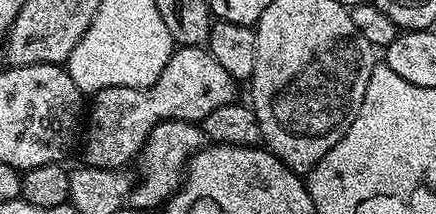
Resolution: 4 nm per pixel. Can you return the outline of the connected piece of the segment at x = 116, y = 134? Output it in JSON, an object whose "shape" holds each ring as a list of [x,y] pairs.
{"shape":[[[179,46],[152,86],[109,86],[91,96],[92,103],[89,102],[82,127],[81,160],[88,167],[121,170],[141,152],[148,133],[158,123],[174,119],[200,123],[212,113],[212,109],[235,102],[236,87],[237,80],[210,55],[207,48]]]}

